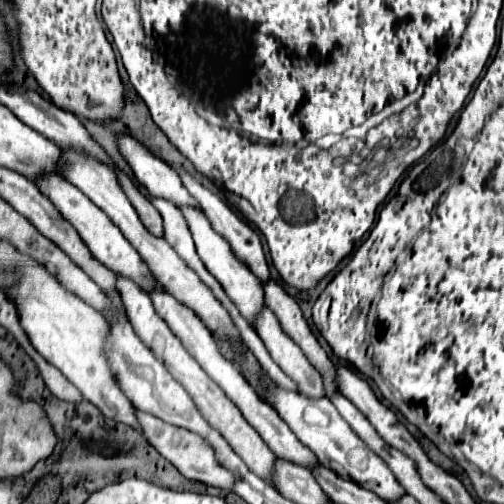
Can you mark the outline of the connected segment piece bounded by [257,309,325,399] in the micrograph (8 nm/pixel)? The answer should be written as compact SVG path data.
M265 309L259 315L257 333L263 339L273 361L281 367L285 375L289 375L297 383L297 391L301 395L311 399L319 399L325 395L323 379L319 377L319 371L307 361L307 357L303 357L303 351L299 349L299 345L295 345L281 331L281 325L277 317L271 313L271 309Z

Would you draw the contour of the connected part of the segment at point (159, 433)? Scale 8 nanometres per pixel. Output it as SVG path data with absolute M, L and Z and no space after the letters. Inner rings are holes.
M137 411L137 417L139 417L139 423L145 431L145 437L147 441L167 459L171 461L181 475L185 475L187 479L193 479L193 481L199 481L199 483L205 483L205 485L211 485L211 487L219 487L219 489L227 489L227 491L233 491L233 485L235 485L235 477L229 469L225 469L223 465L219 465L217 457L215 457L215 449L209 445L207 439L203 439L201 435L189 431L189 429L181 429L181 427L175 427L175 425L169 425L149 413L143 413L143 411Z

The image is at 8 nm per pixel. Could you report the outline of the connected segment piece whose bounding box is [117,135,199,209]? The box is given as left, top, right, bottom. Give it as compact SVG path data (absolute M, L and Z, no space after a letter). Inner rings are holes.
M129 135L117 137L119 149L127 163L131 165L137 181L149 189L153 197L167 199L175 207L197 207L199 203L189 195L189 191L183 187L181 177L173 167L163 163L161 159L153 157L139 141L135 141Z

